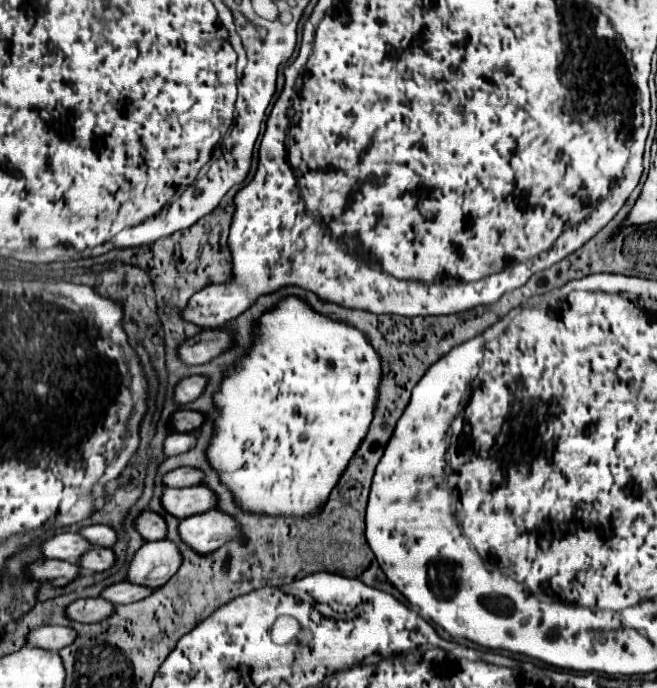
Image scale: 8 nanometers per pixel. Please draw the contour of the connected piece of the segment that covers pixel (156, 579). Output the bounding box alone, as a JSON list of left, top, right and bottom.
[126,540,180,588]

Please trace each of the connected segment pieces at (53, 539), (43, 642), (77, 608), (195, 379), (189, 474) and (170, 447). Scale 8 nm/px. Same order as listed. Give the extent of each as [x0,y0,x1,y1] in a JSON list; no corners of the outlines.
[[40,532,90,564],[26,626,76,650],[66,598,114,624],[174,376,206,406],[162,468,202,488],[162,432,194,458]]

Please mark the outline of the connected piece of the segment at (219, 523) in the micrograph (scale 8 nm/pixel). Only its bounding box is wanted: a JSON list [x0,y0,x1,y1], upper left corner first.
[178,510,238,554]

